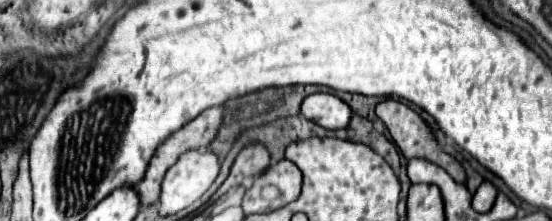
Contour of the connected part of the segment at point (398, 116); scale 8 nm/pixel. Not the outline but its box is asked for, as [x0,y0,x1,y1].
[376,99,466,183]

